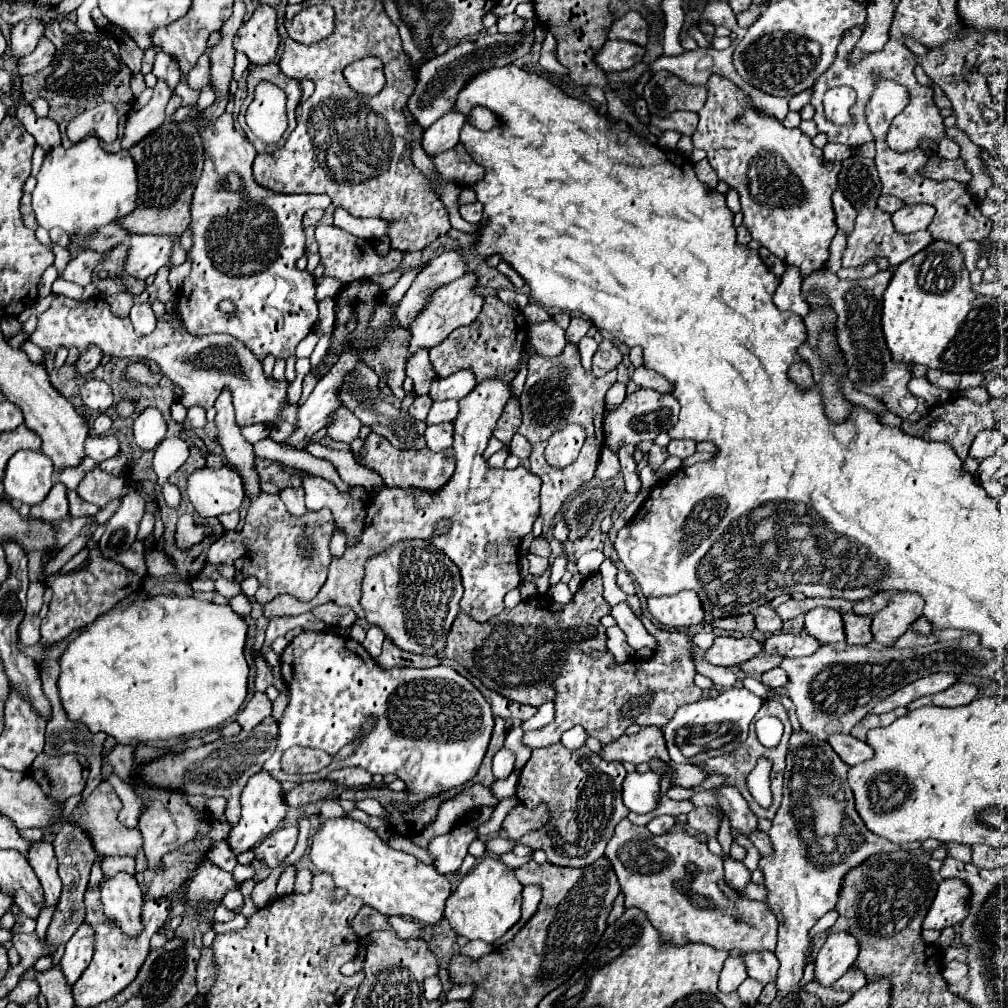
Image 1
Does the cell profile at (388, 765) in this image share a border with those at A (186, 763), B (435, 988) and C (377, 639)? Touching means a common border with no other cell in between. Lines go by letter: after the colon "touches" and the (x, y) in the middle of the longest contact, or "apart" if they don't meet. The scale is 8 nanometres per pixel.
A: touches (276, 745)
B: apart
C: touches (367, 651)

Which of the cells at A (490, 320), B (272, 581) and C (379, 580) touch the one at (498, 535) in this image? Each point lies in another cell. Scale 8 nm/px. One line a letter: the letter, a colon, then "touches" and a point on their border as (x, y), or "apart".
A: touches (494, 376)
B: touches (303, 599)
C: touches (402, 542)

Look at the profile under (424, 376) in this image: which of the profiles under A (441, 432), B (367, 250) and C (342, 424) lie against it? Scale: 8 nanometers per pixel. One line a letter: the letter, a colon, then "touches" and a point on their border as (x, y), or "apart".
A: apart
B: apart
C: apart

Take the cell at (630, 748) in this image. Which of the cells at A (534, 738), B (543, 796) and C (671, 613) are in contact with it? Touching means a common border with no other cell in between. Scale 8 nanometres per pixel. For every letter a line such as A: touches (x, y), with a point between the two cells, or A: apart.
A: touches (614, 740)
B: touches (609, 760)
C: apart

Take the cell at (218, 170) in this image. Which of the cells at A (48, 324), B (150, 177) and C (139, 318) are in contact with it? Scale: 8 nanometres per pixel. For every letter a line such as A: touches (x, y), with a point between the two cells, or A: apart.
A: touches (230, 335)
B: touches (202, 166)
C: apart

